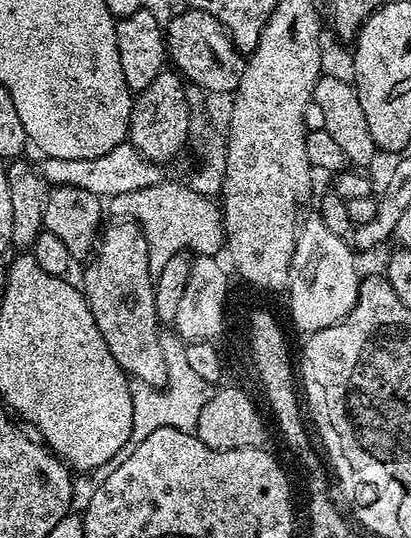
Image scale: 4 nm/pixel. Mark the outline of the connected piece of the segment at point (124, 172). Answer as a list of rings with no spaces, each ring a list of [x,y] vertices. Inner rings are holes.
[[[130,143],[113,147],[113,151],[105,151],[105,155],[97,155],[97,159],[57,159],[44,156],[37,168],[48,185],[69,185],[81,187],[81,191],[89,191],[100,199],[110,199],[123,192],[133,192],[141,188],[158,185],[164,180],[163,169],[158,164],[145,158]]]

